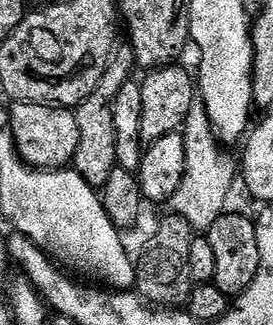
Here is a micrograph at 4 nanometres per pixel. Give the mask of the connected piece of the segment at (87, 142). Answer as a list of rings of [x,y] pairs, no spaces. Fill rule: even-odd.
[[[121,47],[110,57],[103,71],[103,79],[99,79],[99,87],[91,91],[91,95],[81,105],[76,106],[75,112],[79,123],[79,145],[75,147],[75,155],[71,162],[72,168],[95,190],[105,188],[107,179],[111,179],[111,171],[117,168],[115,159],[115,95],[119,95],[119,87],[134,76],[135,62],[133,50]]]

